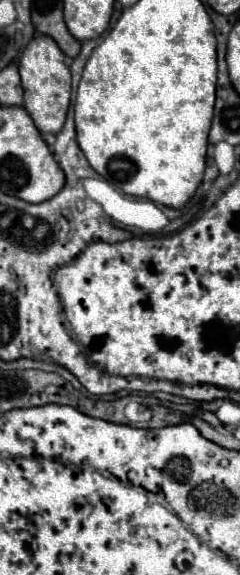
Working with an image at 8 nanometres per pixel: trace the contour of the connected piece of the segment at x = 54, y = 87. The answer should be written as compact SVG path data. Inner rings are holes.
M35 34L35 38L27 44L19 60L19 74L21 86L25 90L25 110L31 114L37 130L41 134L57 134L63 128L69 102L71 102L71 72L63 62L65 54L55 46L53 38L45 34Z

